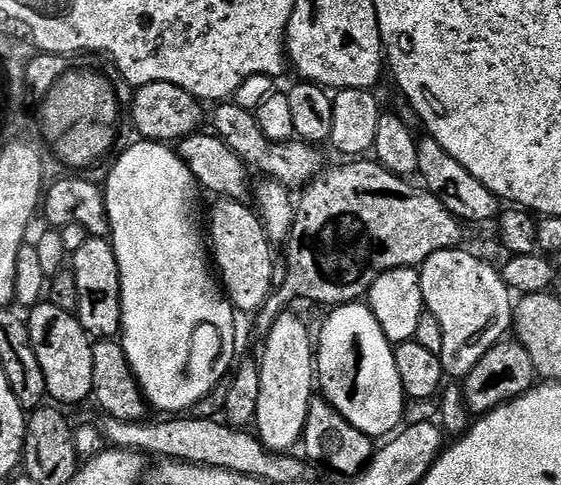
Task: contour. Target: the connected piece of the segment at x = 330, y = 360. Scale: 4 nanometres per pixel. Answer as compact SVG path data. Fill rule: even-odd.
M357 301L335 306L329 313L331 315L322 323L322 332L316 335L316 383L321 394L349 423L356 425L360 433L369 435L375 441L393 436L403 426L402 414L408 406L400 385L400 373L396 373L394 347L384 337L369 306Z

